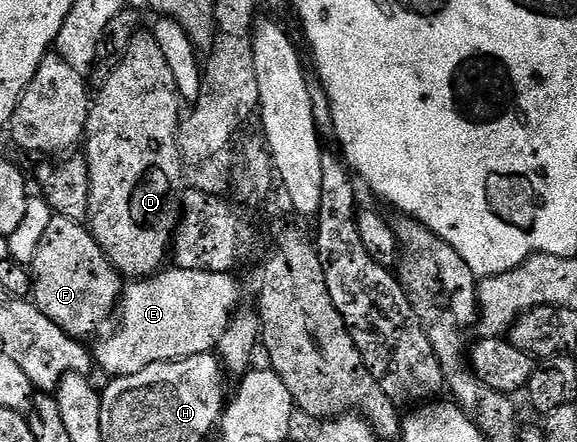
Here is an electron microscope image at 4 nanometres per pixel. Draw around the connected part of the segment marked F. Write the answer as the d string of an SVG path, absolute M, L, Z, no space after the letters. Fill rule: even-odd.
M54 215L51 223L47 223L47 231L43 231L43 239L39 239L39 247L35 251L31 262L31 276L33 278L33 292L31 300L51 323L59 326L63 332L70 333L78 339L86 339L92 333L100 334L109 316L114 316L123 292L123 277L117 272L111 262L105 258L105 252L99 247L92 233L80 221L73 221L69 217Z

